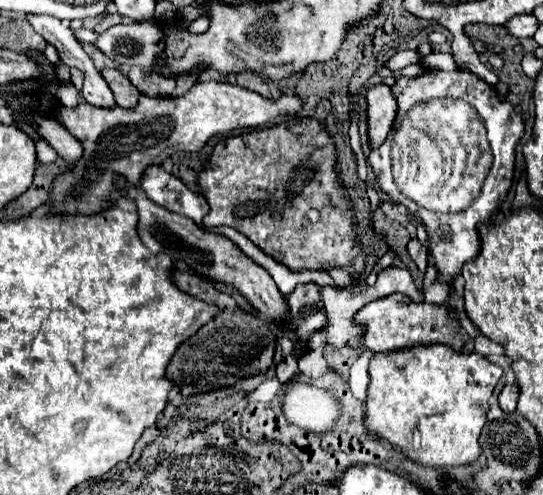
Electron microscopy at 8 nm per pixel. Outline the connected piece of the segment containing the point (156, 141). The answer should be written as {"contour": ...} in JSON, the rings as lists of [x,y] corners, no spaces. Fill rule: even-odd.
{"contour":[[[200,81],[182,97],[172,99],[140,95],[134,109],[124,109],[118,105],[104,109],[86,101],[74,109],[60,107],[54,119],[82,141],[84,157],[76,167],[72,167],[72,171],[56,179],[52,199],[48,201],[48,211],[74,215],[108,209],[106,197],[114,193],[114,175],[120,173],[128,183],[136,185],[148,165],[160,165],[174,151],[198,151],[216,133],[226,133],[240,127],[256,129],[272,123],[278,117],[294,115],[302,107],[304,101],[296,91],[282,93],[278,99],[266,99],[252,89],[226,81]]]}

